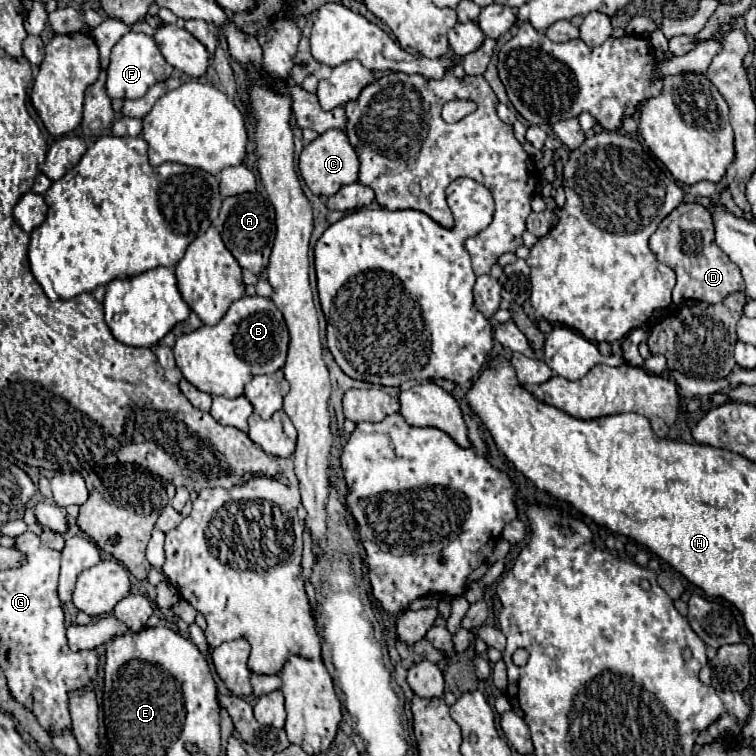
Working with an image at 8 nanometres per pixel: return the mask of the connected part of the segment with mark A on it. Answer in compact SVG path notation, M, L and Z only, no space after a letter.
M258 191L226 197L222 201L222 209L220 209L220 217L216 221L216 229L220 231L224 245L236 257L240 267L252 271L254 275L264 273L264 269L268 265L270 251L272 251L274 235L276 235L274 209L272 209L272 205L266 197L262 197Z

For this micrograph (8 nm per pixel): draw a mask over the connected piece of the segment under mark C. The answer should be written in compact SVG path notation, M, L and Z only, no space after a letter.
M330 129L328 133L320 135L316 141L308 143L300 153L300 175L304 177L306 185L314 195L330 197L340 191L340 187L358 181L360 161L354 147L348 141L348 135L340 129Z

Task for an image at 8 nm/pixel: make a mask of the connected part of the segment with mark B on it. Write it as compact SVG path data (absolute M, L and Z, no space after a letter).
M240 297L216 325L202 325L200 329L180 335L174 343L176 365L184 377L204 393L236 399L250 383L252 365L258 373L276 373L286 361L288 329L278 307L266 297Z

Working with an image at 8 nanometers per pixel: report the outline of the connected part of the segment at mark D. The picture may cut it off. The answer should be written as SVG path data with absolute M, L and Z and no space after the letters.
M680 203L650 237L650 249L658 261L670 265L676 273L676 287L672 291L674 303L682 299L698 299L708 305L720 303L734 291L744 291L740 267L732 263L708 235L708 209L700 203Z

